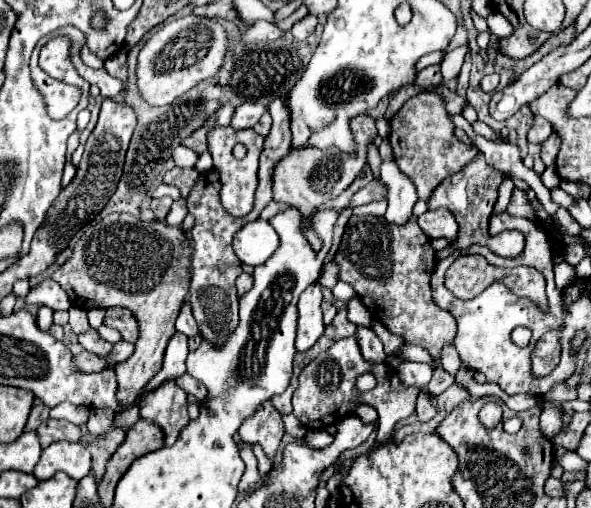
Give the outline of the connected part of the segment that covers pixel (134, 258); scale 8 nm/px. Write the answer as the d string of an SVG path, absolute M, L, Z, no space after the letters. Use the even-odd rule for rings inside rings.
M108 214L100 226L92 228L78 240L70 260L64 266L60 266L52 276L68 292L72 306L78 306L82 310L124 306L136 316L140 324L140 338L135 343L135 351L124 364L118 364L114 368L118 378L118 400L124 404L124 410L136 404L140 388L144 388L144 384L148 384L148 380L162 368L166 344L176 332L174 330L176 316L188 296L190 256L192 256L192 244L182 228L172 228L160 220L146 222L130 214Z

